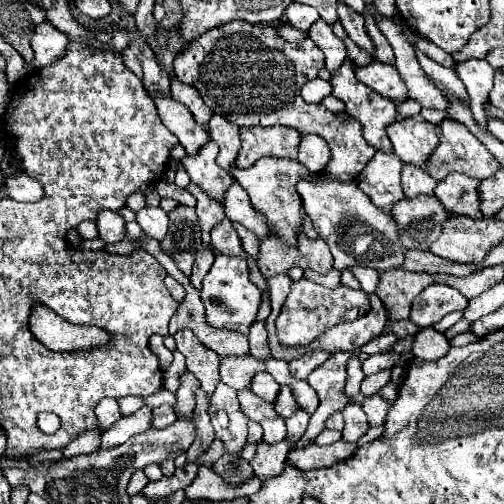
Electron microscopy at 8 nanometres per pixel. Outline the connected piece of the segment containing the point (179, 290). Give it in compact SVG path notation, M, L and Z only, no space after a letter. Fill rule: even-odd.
M166 275L166 279L164 279L164 285L166 285L166 289L170 291L170 295L174 297L174 299L182 299L184 297L184 287L174 279L174 277L170 277L170 275Z

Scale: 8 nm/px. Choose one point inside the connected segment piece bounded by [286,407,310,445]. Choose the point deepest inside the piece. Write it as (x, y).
(297, 424)

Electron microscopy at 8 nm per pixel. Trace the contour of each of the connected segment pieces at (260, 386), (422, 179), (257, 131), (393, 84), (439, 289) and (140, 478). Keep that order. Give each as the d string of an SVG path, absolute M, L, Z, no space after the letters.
M258 373L254 379L252 379L252 385L250 385L250 389L258 395L258 397L262 397L264 401L274 401L276 399L276 395L278 395L278 389L280 389L280 385L274 381L274 377L270 375L270 373Z
M404 165L402 167L402 189L404 189L404 197L412 199L420 193L430 195L436 187L436 181L424 173L420 167L416 165Z
M242 127L242 149L236 159L238 169L252 167L262 157L296 159L300 133L284 127Z
M372 61L366 67L356 67L356 77L376 93L388 97L394 105L408 99L408 89L404 89L404 81L400 81L400 73L396 73L394 65Z
M430 285L420 293L420 297L414 299L410 321L422 329L438 323L444 315L452 311L462 311L466 307L468 299L464 299L462 293L454 287Z
M136 471L136 473L132 475L130 483L128 483L128 495L140 493L140 491L146 487L146 483L148 483L148 477L144 475L144 471Z

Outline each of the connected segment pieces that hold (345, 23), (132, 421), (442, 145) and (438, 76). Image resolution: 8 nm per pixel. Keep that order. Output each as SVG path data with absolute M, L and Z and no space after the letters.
M338 3L338 17L340 17L340 23L346 29L348 37L352 41L356 41L362 49L366 49L368 53L374 55L374 45L364 29L364 17L360 13L352 13L352 9L348 9L348 5L340 5L340 3Z
M142 407L136 413L118 419L110 429L106 429L102 433L102 447L122 445L132 435L138 435L138 433L146 431L150 427L150 417L152 417L152 409L150 407Z
M444 119L440 123L440 143L436 145L436 149L424 163L424 171L428 171L436 181L442 181L446 175L454 171L464 173L468 177L476 177L476 179L488 179L498 169L500 169L500 163L496 161L496 157L492 157L492 153L488 153L486 145L482 145L482 141L474 137L466 129L466 125L460 125L458 121L452 121L452 119Z
M416 49L416 57L418 57L420 67L424 69L424 73L426 73L432 81L444 85L444 87L448 89L448 93L452 93L452 97L456 97L458 101L464 101L464 105L470 107L470 97L468 97L468 93L466 93L466 89L464 89L464 83L458 79L458 75L456 75L452 69L446 69L446 67L442 67L442 65L438 65L436 61L432 61L428 55L424 55L424 53L418 51L418 49Z

